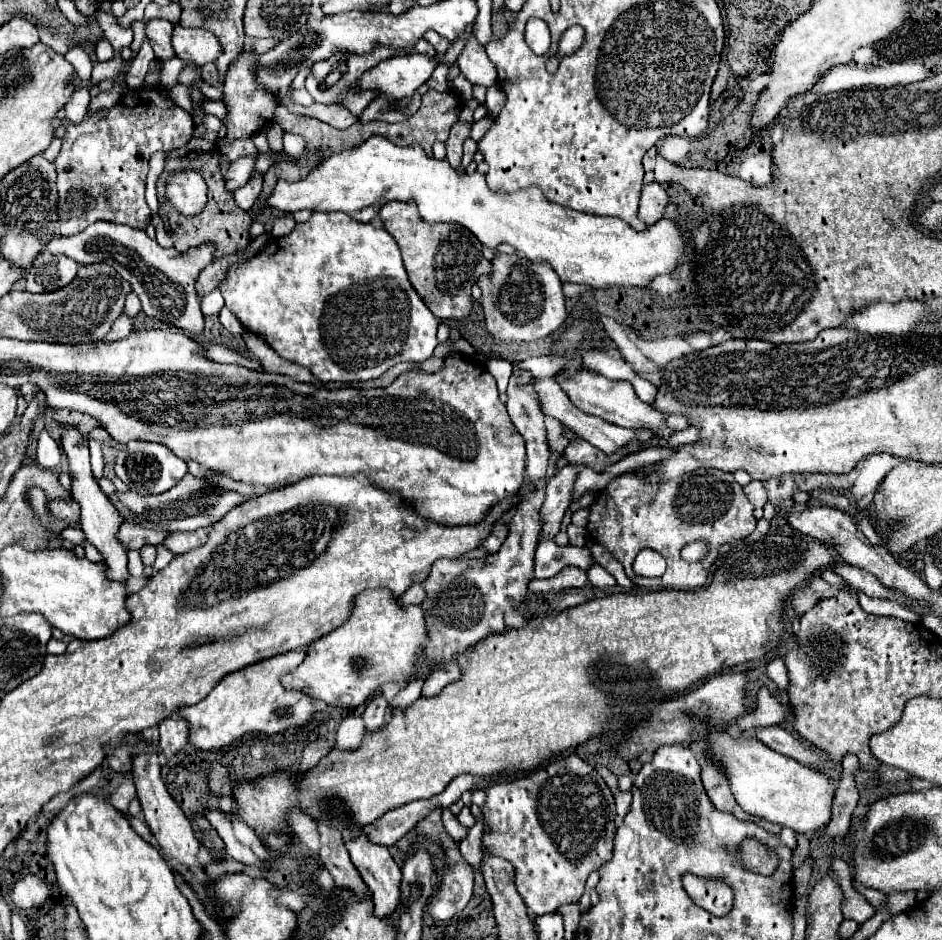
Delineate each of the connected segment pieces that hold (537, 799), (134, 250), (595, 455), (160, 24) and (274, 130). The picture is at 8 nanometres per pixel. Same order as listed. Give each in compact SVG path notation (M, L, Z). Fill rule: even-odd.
M576 755L550 761L548 765L532 771L528 777L494 783L486 791L482 815L490 825L490 831L482 837L482 847L514 865L516 889L532 917L554 913L564 903L578 903L588 875L612 859L612 841L616 833L612 791L596 769Z
M96 221L88 225L82 233L70 235L70 237L52 237L42 253L52 255L66 255L82 265L90 263L108 263L114 267L126 281L130 281L132 291L142 301L142 311L148 317L160 319L164 323L172 323L184 331L190 333L202 333L204 329L204 317L200 311L200 299L194 291L194 281L198 273L214 261L214 243L198 245L188 249L186 253L178 253L176 249L162 249L156 239L150 239L146 231L130 227L130 225L116 225L106 221ZM162 275L170 281L162 281Z
M579 437L570 441L564 450L564 457L569 464L583 464L598 473L603 472L608 465L611 465L610 463L620 461L627 454L627 450L622 448L608 456Z
M152 19L146 23L146 35L150 37L150 45L156 53L156 61L168 61L176 53L172 49L172 29L174 25L166 19Z
M272 121L272 123L268 125L266 133L268 133L270 149L272 149L272 151L276 151L276 153L280 153L280 151L282 151L282 137L284 137L284 129L280 129L280 125Z

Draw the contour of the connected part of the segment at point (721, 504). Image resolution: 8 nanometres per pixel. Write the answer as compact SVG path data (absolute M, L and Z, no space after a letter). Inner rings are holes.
M644 469L618 475L604 487L602 499L590 505L588 533L602 543L622 565L634 585L654 589L698 589L706 583L708 571L718 557L722 543L744 541L756 527L754 507L736 483L732 473L718 469L700 469L686 477L650 483ZM692 541L706 541L708 555L702 561L688 563L680 557L680 549ZM640 549L658 551L668 567L658 579L638 577L632 571L632 561Z

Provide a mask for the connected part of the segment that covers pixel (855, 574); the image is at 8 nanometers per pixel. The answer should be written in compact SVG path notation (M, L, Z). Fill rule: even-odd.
M838 561L834 565L834 571L852 587L864 591L868 597L882 597L882 599L892 599L892 601L898 601L898 597L894 597L894 593L882 589L882 585L878 585L878 579L862 573L860 569L854 569L852 565L846 565L842 561Z

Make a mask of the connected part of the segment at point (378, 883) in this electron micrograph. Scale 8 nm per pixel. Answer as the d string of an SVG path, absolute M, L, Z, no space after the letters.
M364 831L356 833L354 837L350 837L344 845L346 845L346 849L348 849L350 857L352 857L354 867L358 869L360 877L364 879L364 883L368 885L368 889L370 889L370 893L372 893L376 917L386 917L386 915L390 915L390 913L398 907L398 901L400 901L400 877L402 877L402 875L400 875L398 863L392 859L388 847L372 843Z

